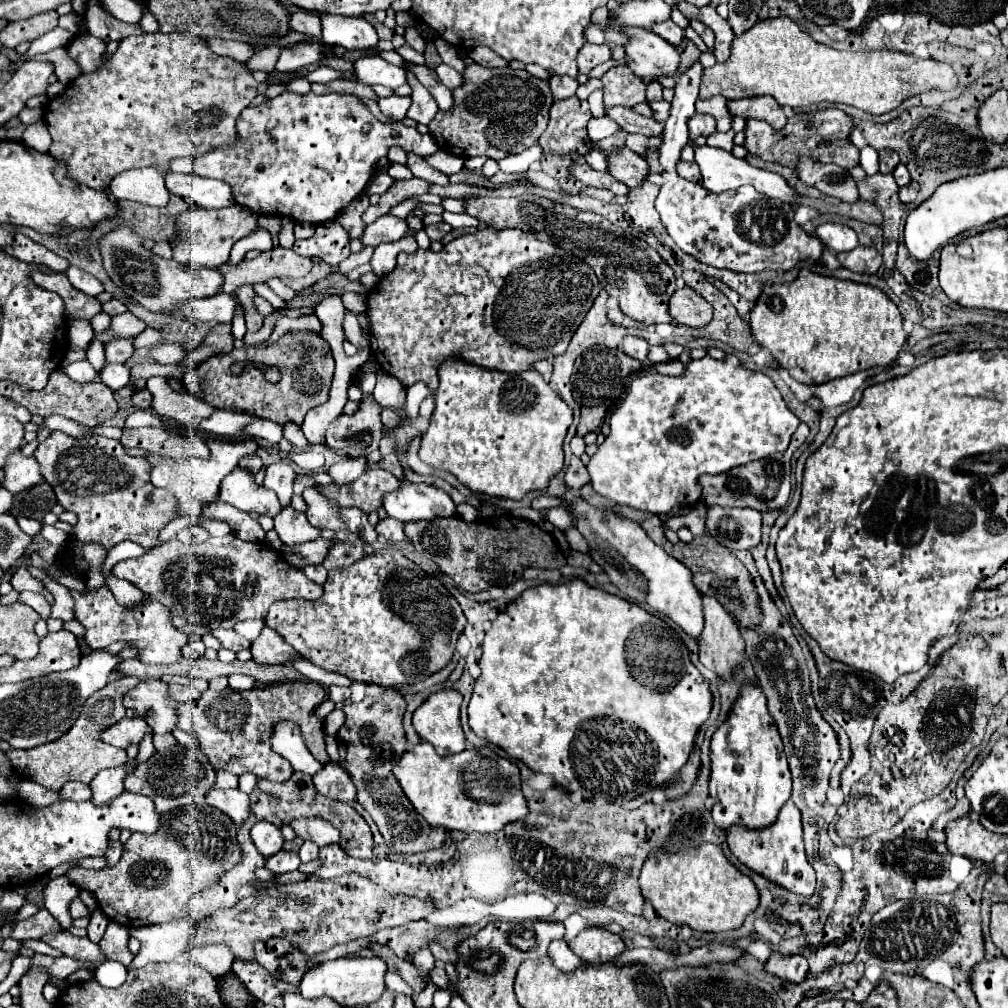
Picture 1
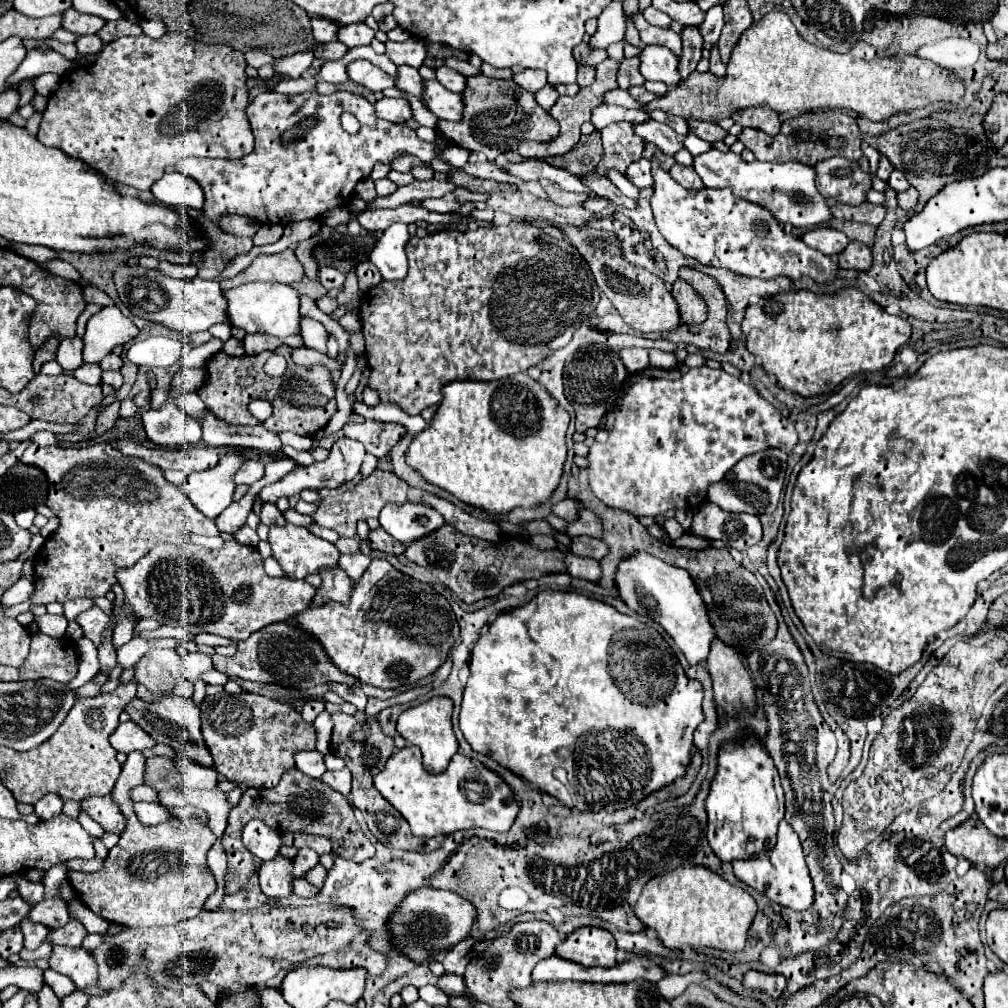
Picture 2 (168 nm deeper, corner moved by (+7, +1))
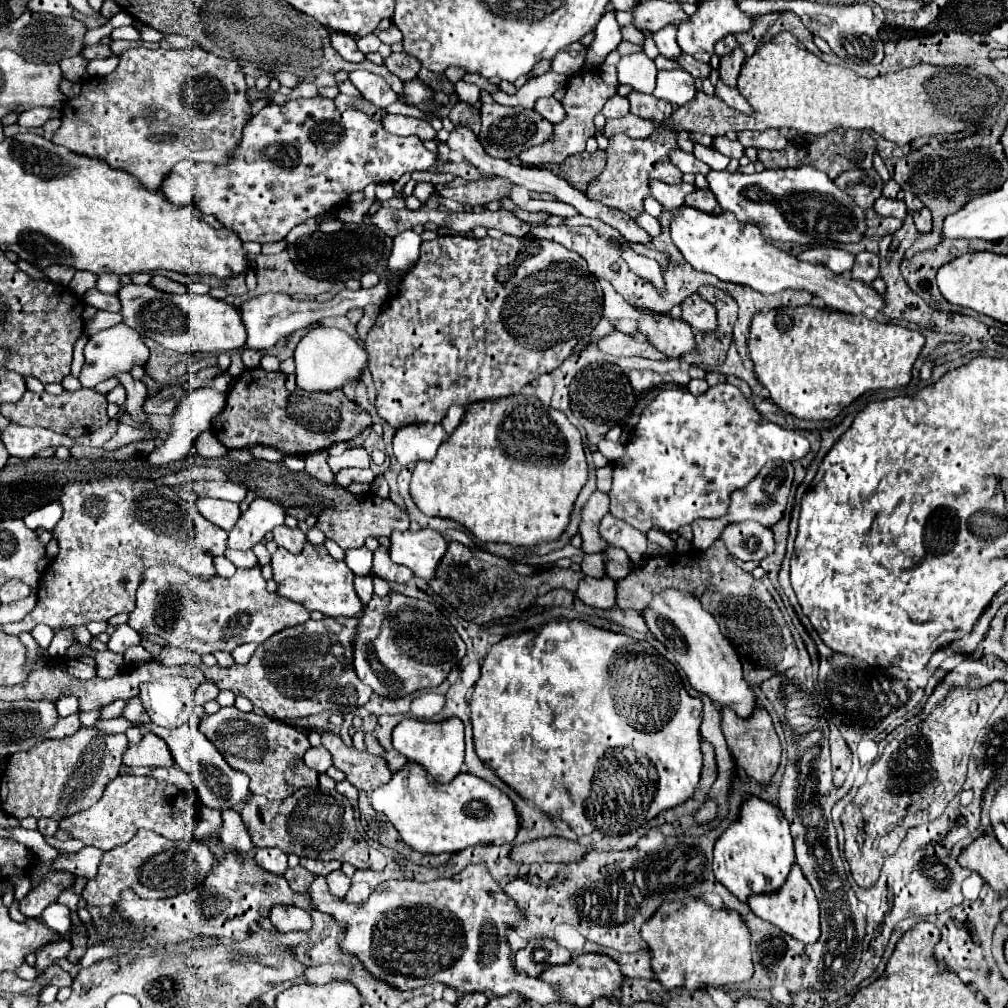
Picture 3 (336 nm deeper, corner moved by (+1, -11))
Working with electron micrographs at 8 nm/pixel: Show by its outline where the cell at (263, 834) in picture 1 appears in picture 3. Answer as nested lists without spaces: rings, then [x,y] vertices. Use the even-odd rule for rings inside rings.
[[[257,848],[255,852],[255,862],[277,876],[283,876],[287,872],[287,854],[281,848]]]

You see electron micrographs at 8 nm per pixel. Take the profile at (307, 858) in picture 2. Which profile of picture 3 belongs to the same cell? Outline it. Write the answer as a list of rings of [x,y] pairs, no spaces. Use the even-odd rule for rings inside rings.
[[[469,864],[453,878],[441,878],[433,882],[415,882],[415,880],[387,880],[379,884],[367,902],[353,904],[345,898],[337,898],[329,892],[323,876],[317,876],[309,888],[315,908],[319,912],[331,914],[331,918],[345,928],[345,936],[339,942],[339,948],[347,954],[357,956],[361,966],[377,980],[387,982],[395,990],[415,990],[427,984],[441,982],[449,988],[455,988],[459,994],[473,992],[491,992],[495,996],[505,996],[507,992],[519,992],[537,1004],[557,1002],[555,990],[551,984],[543,984],[531,976],[521,976],[515,972],[511,962],[511,948],[507,942],[507,930],[515,928],[523,920],[519,904],[507,896],[507,892],[493,880],[485,864]]]

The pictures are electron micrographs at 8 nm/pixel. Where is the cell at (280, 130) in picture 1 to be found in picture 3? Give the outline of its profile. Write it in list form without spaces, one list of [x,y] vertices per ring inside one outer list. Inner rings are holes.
[[[315,96],[289,100],[281,106],[267,104],[243,128],[241,142],[235,156],[231,156],[229,166],[213,162],[185,162],[183,168],[187,168],[187,174],[195,178],[201,212],[213,214],[225,228],[237,232],[243,242],[253,240],[265,244],[283,240],[291,228],[311,216],[327,214],[343,206],[351,192],[363,190],[371,182],[395,182],[405,172],[427,170],[433,164],[439,166],[441,162],[417,136],[393,136],[383,130],[381,122],[367,118],[367,114],[353,108],[339,114],[333,100]]]

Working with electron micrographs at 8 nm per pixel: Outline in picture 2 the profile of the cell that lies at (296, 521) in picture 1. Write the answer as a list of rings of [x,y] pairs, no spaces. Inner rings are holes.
[[[291,522],[283,524],[283,526],[273,526],[269,528],[269,544],[271,544],[271,550],[273,550],[273,558],[283,566],[285,574],[289,578],[305,578],[307,574],[311,572],[319,572],[321,566],[337,566],[337,560],[339,560],[339,550],[327,542],[327,540],[321,540],[317,536],[313,536],[307,528],[303,526],[295,526]]]

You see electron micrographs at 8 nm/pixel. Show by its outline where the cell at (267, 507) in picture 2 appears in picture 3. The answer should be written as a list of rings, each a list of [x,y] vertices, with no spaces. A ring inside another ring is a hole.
[[[285,524],[273,528],[273,536],[275,536],[277,546],[289,550],[291,554],[299,554],[307,542],[305,532],[301,532],[299,528],[287,528]]]

